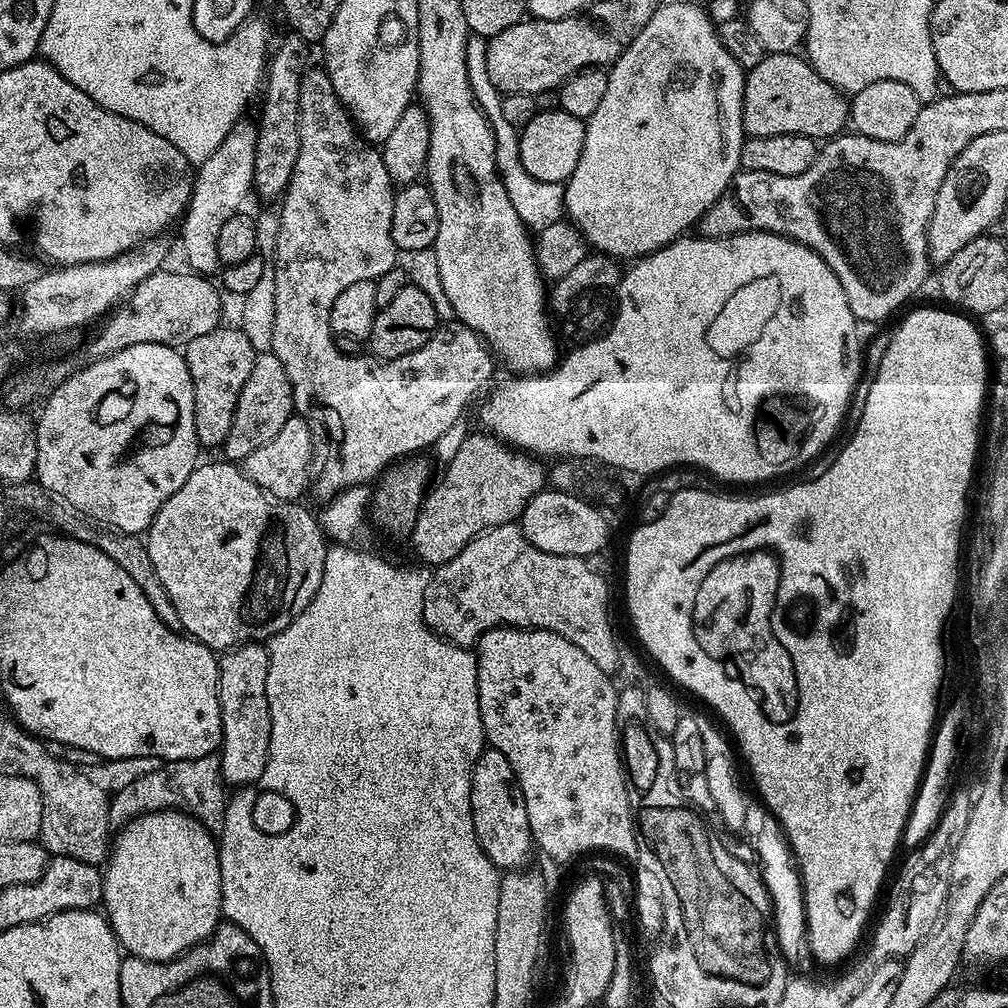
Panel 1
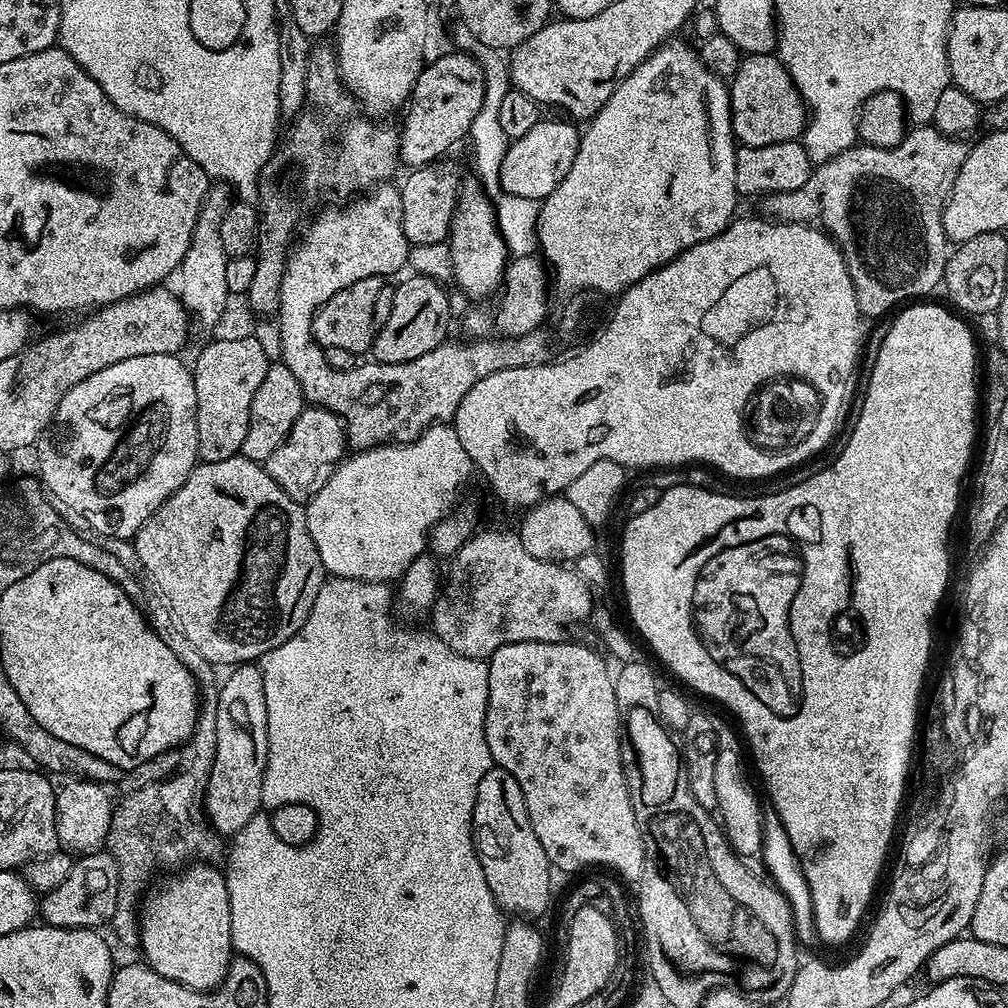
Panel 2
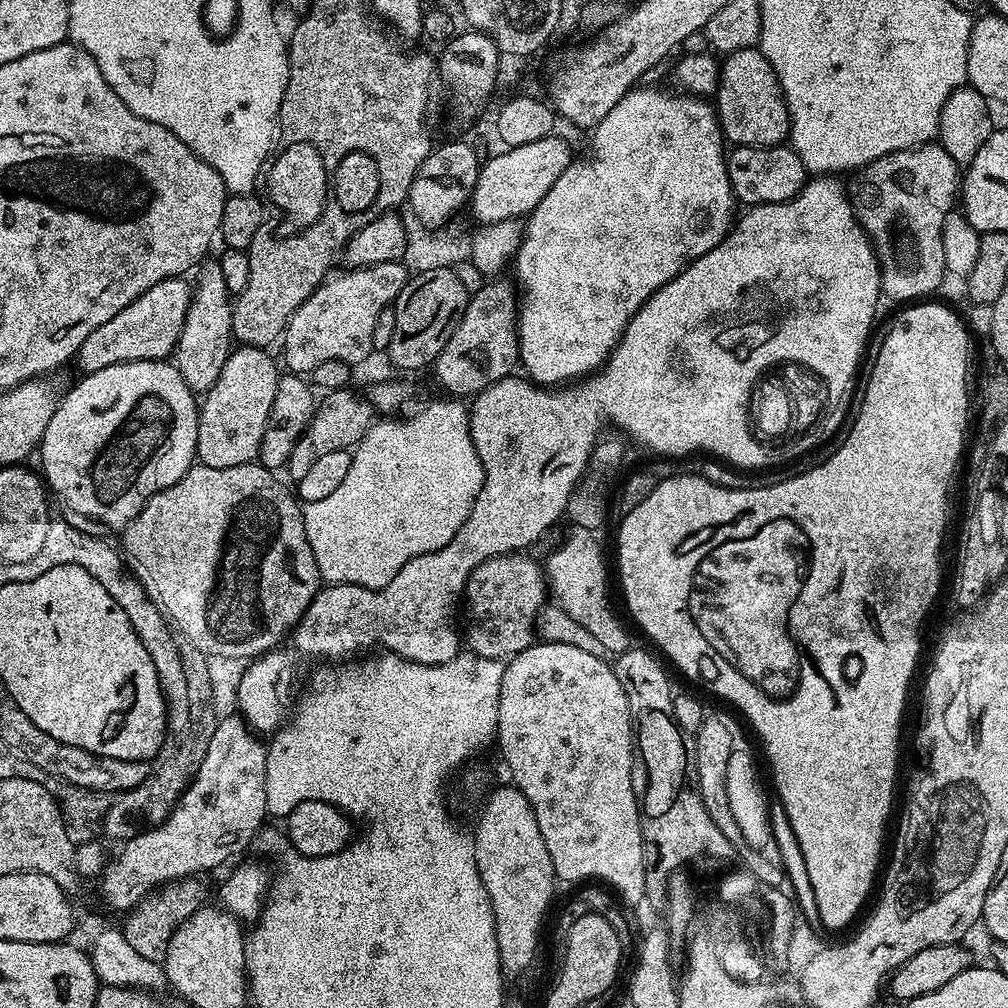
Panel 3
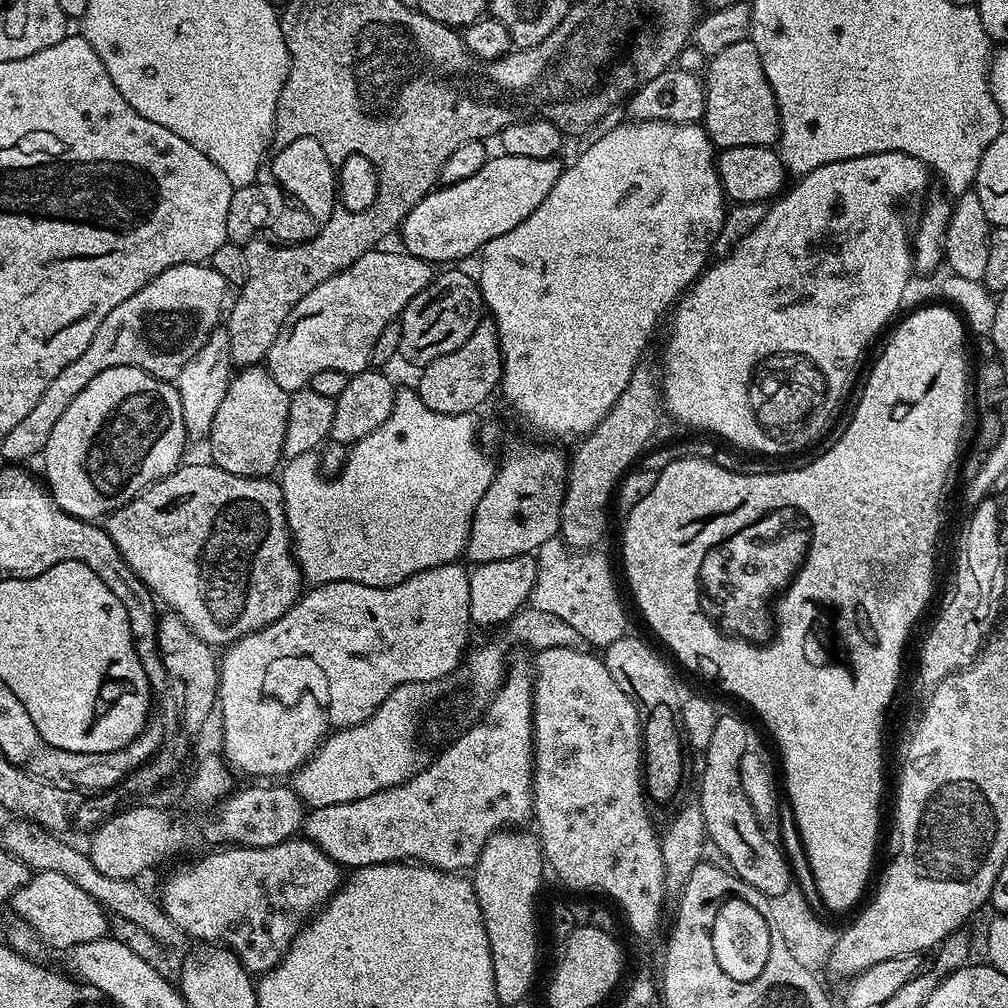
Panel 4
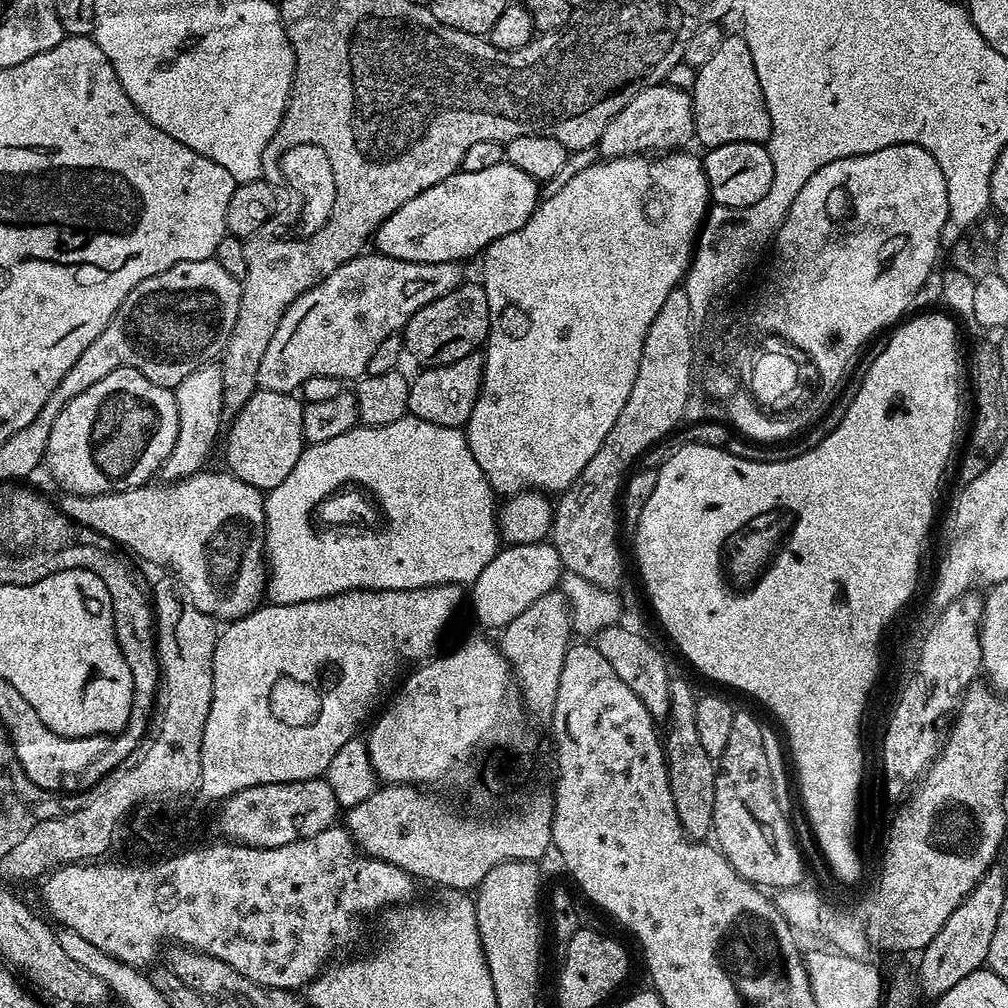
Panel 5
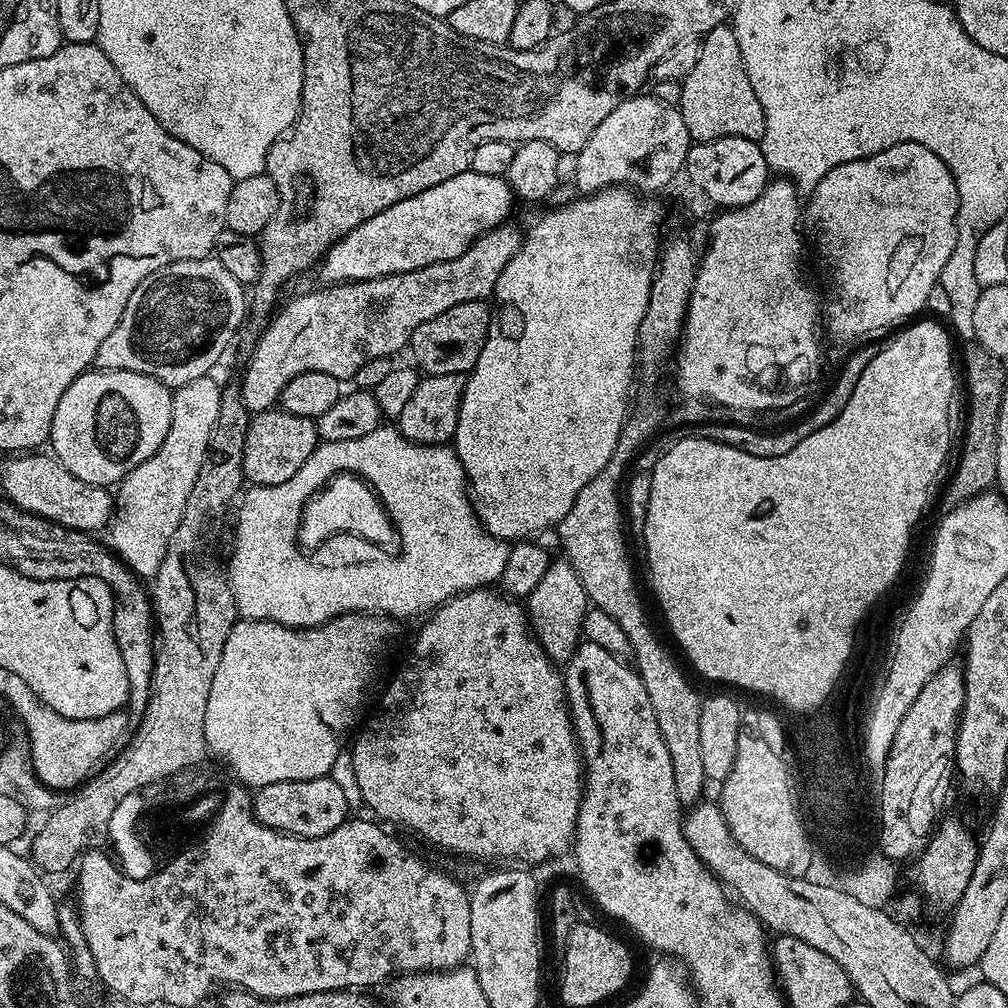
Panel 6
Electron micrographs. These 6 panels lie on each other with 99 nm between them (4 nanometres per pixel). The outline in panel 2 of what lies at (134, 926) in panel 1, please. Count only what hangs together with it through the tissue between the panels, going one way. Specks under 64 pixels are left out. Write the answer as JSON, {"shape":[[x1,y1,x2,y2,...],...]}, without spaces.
{"shape":[[192,862,177,876,172,876,160,892,152,896,148,905,143,905,139,913,139,951,144,951,143,959,162,978,170,978,179,984,206,992,220,987,234,959,232,935,230,934,230,898,226,890,223,871,219,867,203,862]]}

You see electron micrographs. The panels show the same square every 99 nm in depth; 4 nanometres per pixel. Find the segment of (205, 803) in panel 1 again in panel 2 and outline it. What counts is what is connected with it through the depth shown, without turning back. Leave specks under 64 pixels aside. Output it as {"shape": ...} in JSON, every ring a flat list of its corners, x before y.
{"shape":[[196,720,191,740,179,749,181,761,172,774,162,780,141,783,144,784,141,788,115,801,105,849,114,858,116,866,116,900,110,929,124,946,134,948,139,945,140,892,145,890,145,883,156,866,195,860,220,868,228,861,225,837,209,824,204,810,204,792,208,789,217,750,218,730,212,732,212,720]]}

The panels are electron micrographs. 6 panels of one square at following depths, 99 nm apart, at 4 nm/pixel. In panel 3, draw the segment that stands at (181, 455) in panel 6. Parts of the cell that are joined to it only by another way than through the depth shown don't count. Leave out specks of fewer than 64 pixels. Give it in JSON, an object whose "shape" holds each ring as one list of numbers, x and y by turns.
{"shape":[[212,262,197,278,196,284,194,280,192,305,188,307,184,332,176,343,174,353,175,366,193,393,205,394,212,389,214,382,218,382,218,374,222,374,222,366,226,366,226,358,232,353,232,305,219,263]]}

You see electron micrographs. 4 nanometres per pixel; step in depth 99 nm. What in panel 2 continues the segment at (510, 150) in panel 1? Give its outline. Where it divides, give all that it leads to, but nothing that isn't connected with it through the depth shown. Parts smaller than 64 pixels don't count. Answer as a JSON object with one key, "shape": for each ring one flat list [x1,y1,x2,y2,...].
{"shape":[[461,22,454,23,452,28,453,45,459,46,478,62,478,66,484,75,484,93,482,94,482,106,478,114,474,114,474,122,470,126,468,136,472,140,472,164,476,167,475,179,484,189,487,197,496,210,496,225,504,239,504,245,509,257,531,256,538,248,538,229,540,227,541,201,530,198,518,198,518,194,510,194,503,191,500,186,502,174,502,158,506,154,510,143,508,136,502,134,502,125,498,122,498,113,502,107,502,98,510,91,510,77,508,74,508,60,505,53,498,49,492,49,480,42]]}

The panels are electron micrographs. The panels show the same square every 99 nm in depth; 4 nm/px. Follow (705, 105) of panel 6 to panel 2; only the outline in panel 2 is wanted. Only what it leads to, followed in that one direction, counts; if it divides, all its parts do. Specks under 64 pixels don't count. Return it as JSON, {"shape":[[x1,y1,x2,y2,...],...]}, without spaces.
{"shape":[[776,54,745,55,738,70,730,77,730,106,732,107,732,135,743,146,774,146,774,142,800,140,804,135,806,105,802,94,794,86,786,66]]}

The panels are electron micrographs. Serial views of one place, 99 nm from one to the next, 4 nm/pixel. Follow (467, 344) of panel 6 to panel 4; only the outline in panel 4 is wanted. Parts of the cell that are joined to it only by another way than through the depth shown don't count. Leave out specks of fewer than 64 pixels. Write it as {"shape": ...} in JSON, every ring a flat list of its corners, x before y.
{"shape":[[448,266,437,271,431,282,410,298,398,317,402,326,399,355,405,356,412,364,423,366,434,362,434,358,442,358,442,354,458,350,458,346,462,346,462,342,466,342,480,324,482,301,479,283,456,268,459,267]]}

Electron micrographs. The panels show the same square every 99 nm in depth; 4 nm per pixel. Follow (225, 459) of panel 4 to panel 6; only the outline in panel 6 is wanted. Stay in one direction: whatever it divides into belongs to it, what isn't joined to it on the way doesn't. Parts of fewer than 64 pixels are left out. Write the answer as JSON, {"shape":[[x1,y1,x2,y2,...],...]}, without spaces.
{"shape":[[283,410,255,413,249,419,244,435,242,466,245,481,252,486,278,486,278,482,294,478,294,474,302,470,302,462,306,462,306,458,314,454,317,443,315,420]]}

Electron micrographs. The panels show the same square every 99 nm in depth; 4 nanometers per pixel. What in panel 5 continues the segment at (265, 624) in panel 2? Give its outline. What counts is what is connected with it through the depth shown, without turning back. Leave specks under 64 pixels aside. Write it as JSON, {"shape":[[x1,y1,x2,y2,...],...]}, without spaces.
{"shape":[[201,470,192,476,187,476,185,480,158,482,155,483,157,485,154,488,152,488,153,486,145,486,122,490,121,492,107,492,97,496,68,494,63,497,64,501,59,501,58,507,75,524,80,525,81,529,88,531,89,528,90,531,97,532,98,535,105,536,106,539,113,540,114,543,121,544,124,548,129,548,134,555,141,556,142,559,149,560,152,564,165,564,166,567,173,568,176,571,174,576,178,581,179,587,186,593,187,599,194,606,198,606,198,610,202,610,217,622,235,622,241,620,244,616,250,615,256,608,261,607,262,601,266,596,266,557,264,555,264,527,266,526,266,514,264,513,265,493,259,488,242,482,227,470,221,470,221,472,208,471]]}

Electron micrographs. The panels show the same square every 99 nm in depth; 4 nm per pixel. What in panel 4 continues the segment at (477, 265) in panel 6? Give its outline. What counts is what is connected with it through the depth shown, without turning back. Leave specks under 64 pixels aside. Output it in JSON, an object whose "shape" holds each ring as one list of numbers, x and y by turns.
{"shape":[[373,250,362,254,358,262,354,262,346,270,334,274,322,286,314,286,294,310,286,318,282,330,278,330,278,338,274,338,274,346,270,346,270,354,266,367,274,382,282,386,289,394,307,388,310,378,321,370,342,370,350,378,358,372,369,371,372,364,374,342,378,342,378,334,386,330,386,326,393,323,403,312,404,307,431,282,434,268,429,261,412,256,403,250,397,252,380,252]]}

